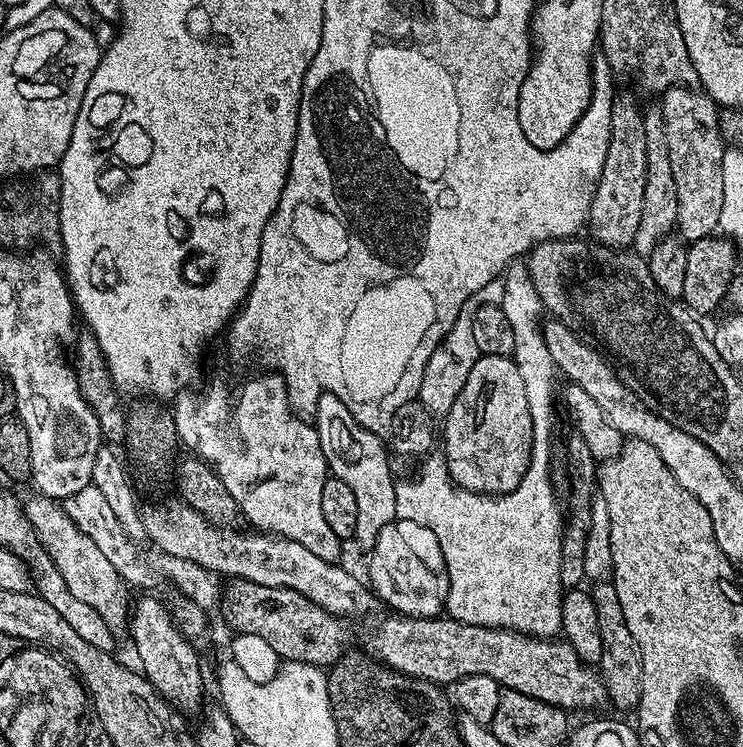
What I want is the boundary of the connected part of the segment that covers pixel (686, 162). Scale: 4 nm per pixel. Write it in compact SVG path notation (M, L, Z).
M696 86L666 89L659 97L658 106L664 119L666 146L670 146L670 170L674 170L674 182L678 185L676 228L685 241L701 240L719 229L722 214L722 162L726 141L720 132L720 108L707 92Z

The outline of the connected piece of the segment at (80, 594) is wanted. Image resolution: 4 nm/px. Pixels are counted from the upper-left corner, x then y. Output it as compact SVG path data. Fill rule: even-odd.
M39 494L33 497L33 500L23 501L24 513L38 534L38 542L44 547L46 554L50 554L54 566L58 566L58 574L62 574L70 594L92 607L110 631L123 633L123 628L125 631L130 624L130 585L121 578L118 570L114 570L114 565L102 555L102 550L94 546L94 542L86 538L82 530L78 530L61 503Z

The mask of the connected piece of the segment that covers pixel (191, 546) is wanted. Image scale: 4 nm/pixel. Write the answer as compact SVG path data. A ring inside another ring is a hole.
M179 498L144 504L140 514L150 544L161 548L172 560L189 560L221 578L249 580L258 582L258 586L294 590L322 606L322 610L341 618L372 616L382 608L380 597L361 577L360 581L354 573L339 568L339 563L318 558L318 554L306 550L306 546L287 540L285 536L259 530L236 532L235 527L220 528Z

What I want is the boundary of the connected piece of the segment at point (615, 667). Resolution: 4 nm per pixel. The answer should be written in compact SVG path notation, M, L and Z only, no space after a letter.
M596 582L591 587L590 595L598 610L598 630L602 634L602 658L598 665L600 678L604 681L605 693L616 703L617 710L631 713L638 706L642 694L642 662L638 642L634 642L634 634L630 634L630 626L626 626L622 602L618 602L618 590L614 590L611 582Z

